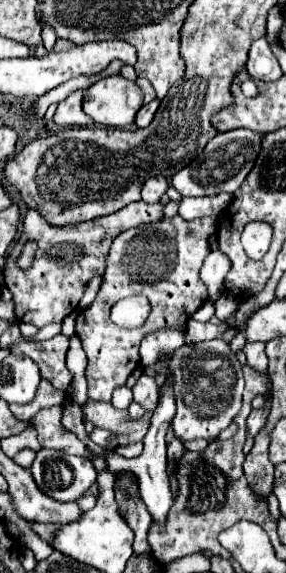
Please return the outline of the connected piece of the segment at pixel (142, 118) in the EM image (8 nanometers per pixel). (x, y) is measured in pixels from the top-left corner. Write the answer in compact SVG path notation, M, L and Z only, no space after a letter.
M155 99L155 101L147 103L147 105L143 105L143 107L139 109L139 113L137 113L135 125L137 125L137 127L147 127L147 125L153 121L153 115L155 115L157 107L159 107L159 99Z

